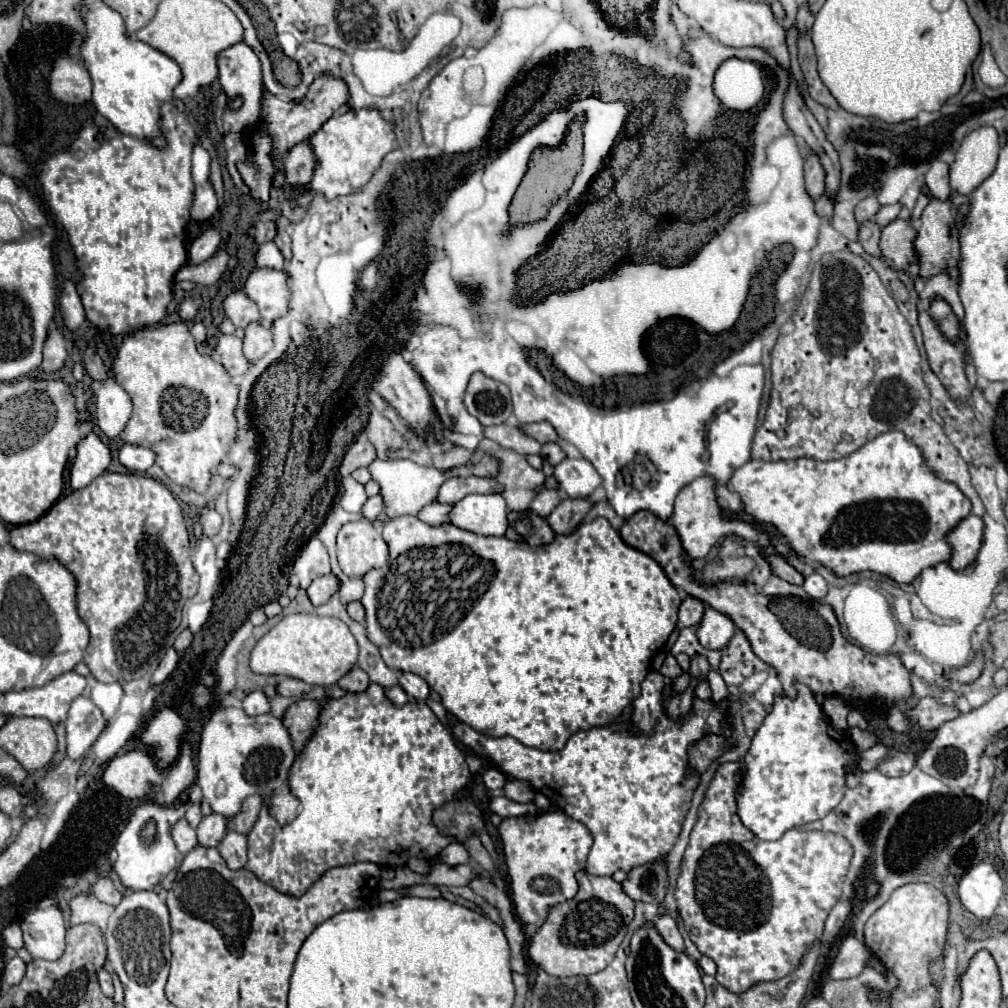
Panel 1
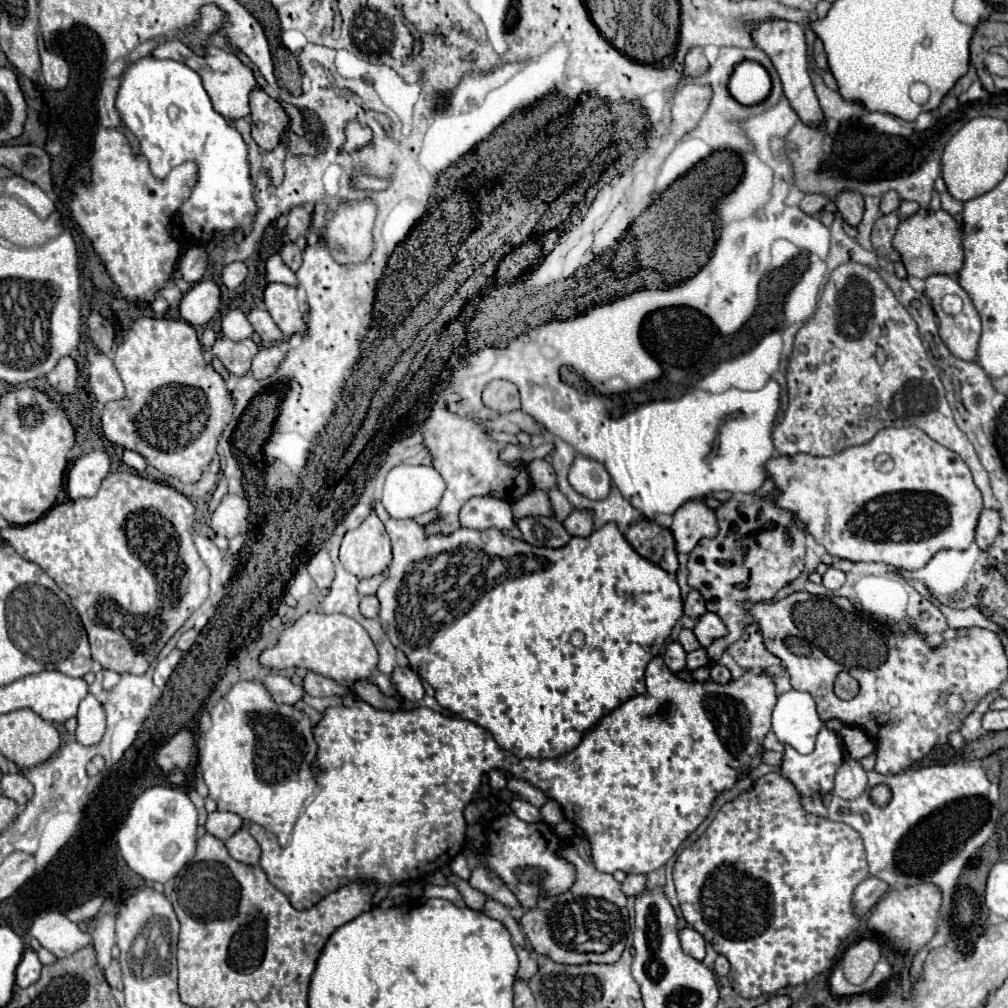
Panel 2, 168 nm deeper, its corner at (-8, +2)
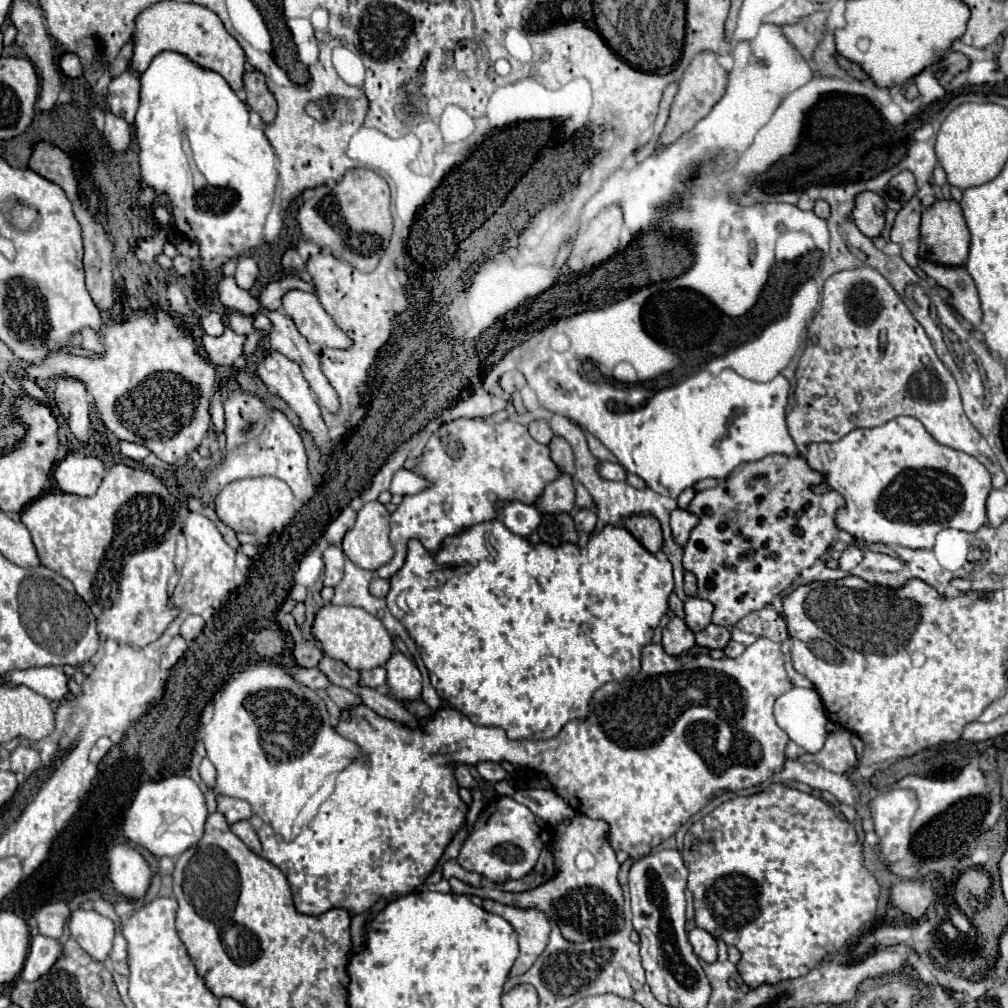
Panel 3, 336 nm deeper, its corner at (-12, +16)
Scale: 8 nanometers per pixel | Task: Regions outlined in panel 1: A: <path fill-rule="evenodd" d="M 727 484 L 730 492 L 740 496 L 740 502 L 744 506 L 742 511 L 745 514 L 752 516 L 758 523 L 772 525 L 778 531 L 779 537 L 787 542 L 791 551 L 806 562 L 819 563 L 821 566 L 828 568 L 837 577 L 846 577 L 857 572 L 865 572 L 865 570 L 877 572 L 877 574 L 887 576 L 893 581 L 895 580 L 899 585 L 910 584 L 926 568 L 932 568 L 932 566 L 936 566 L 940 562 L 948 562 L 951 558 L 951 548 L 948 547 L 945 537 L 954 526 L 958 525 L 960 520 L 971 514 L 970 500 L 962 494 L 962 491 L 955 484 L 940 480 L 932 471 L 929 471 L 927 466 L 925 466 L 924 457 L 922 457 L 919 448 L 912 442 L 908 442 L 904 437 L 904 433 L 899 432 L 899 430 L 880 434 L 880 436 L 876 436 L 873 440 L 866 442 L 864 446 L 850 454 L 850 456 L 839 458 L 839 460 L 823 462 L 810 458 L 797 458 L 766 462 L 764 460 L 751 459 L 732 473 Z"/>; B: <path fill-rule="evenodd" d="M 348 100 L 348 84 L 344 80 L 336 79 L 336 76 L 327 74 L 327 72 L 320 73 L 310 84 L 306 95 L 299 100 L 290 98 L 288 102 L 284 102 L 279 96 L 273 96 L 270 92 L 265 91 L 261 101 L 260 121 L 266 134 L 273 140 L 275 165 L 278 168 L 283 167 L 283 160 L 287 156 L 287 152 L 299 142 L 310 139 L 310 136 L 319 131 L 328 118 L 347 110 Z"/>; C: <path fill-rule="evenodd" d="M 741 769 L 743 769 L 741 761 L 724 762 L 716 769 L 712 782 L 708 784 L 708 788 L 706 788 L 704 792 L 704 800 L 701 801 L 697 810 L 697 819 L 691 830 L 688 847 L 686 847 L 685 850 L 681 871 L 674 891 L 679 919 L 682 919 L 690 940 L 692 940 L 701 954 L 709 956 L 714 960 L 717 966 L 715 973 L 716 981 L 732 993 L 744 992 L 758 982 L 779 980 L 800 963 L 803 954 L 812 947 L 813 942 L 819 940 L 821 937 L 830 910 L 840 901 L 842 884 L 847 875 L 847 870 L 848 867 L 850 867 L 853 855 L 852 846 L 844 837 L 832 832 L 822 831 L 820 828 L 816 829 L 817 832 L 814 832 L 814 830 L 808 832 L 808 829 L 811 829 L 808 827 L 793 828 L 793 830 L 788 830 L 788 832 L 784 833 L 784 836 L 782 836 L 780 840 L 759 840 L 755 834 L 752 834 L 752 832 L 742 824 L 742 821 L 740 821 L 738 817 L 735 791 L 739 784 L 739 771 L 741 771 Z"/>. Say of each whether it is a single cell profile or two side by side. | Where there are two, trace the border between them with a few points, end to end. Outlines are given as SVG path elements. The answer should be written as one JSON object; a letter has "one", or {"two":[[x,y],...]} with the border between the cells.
{"A":"one","B":"one","C":"one"}

